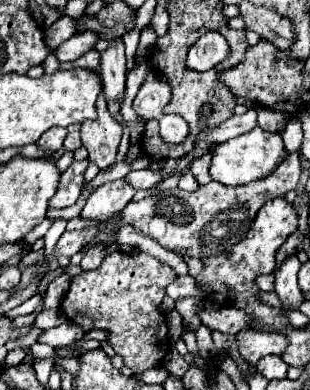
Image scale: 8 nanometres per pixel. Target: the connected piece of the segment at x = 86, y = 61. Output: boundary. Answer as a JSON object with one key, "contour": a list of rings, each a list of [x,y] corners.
{"contour":[[[93,49],[91,53],[85,53],[81,59],[73,61],[73,63],[61,63],[61,71],[63,71],[63,69],[73,69],[73,67],[89,67],[89,69],[97,69],[97,67],[99,67],[99,51]]]}

